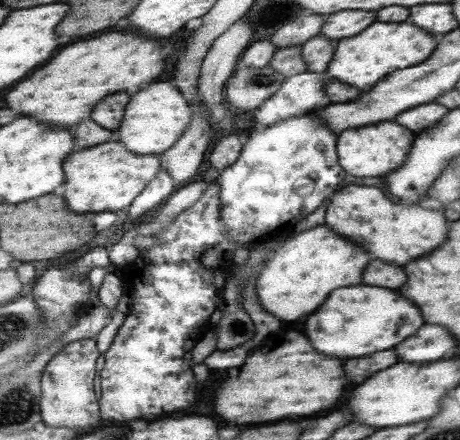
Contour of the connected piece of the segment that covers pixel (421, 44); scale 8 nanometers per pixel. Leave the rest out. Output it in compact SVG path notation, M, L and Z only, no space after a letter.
M375 22L375 26L369 26L367 30L363 30L363 34L357 34L355 38L343 38L337 42L327 74L331 74L331 80L347 82L349 86L355 86L359 90L371 90L373 84L377 84L389 72L421 64L431 56L433 50L435 50L433 36L419 26L407 22L403 24Z

